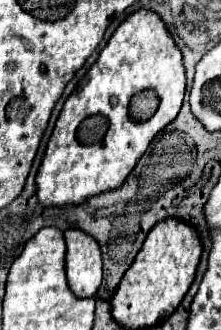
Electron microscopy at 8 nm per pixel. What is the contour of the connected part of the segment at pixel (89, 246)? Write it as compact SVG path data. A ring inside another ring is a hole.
M78 228L64 232L66 238L66 274L74 294L94 296L102 282L102 252L98 242Z

